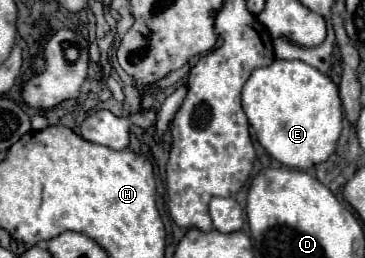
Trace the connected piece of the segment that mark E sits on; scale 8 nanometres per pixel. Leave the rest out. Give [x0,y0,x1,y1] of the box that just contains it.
[243,59,343,169]

